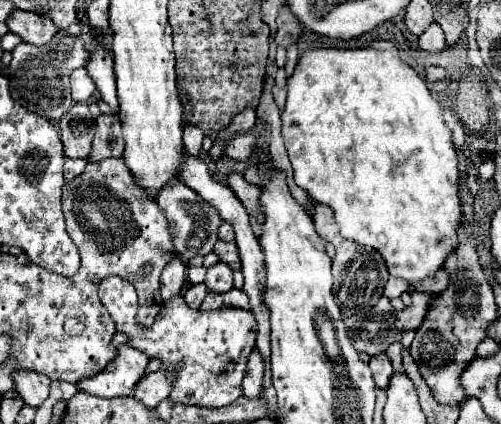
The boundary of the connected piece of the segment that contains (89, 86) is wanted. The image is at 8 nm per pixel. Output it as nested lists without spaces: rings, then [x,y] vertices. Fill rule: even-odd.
[[[79,68],[71,74],[71,96],[73,102],[87,102],[95,92],[95,82],[89,78],[85,68]]]

